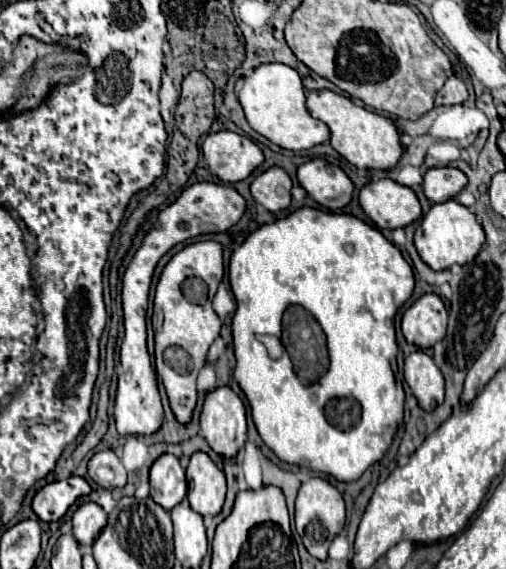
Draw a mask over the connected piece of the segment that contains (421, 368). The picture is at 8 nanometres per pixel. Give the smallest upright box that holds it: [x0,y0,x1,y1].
[405,350,443,412]

